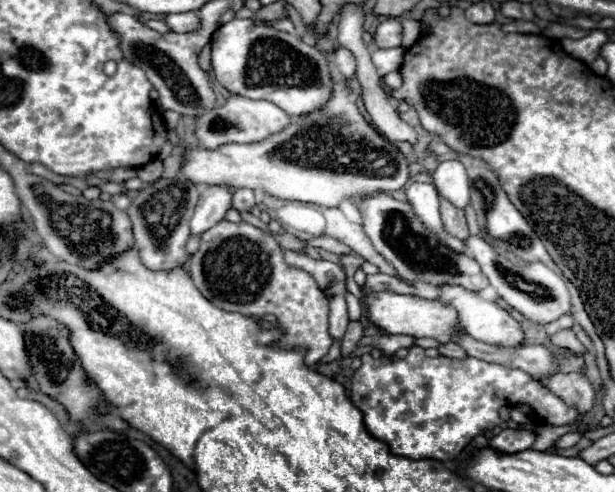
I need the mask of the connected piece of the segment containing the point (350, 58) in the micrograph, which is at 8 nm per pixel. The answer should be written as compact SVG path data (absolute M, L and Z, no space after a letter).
M344 47L336 49L334 55L332 55L332 61L334 61L336 71L338 71L344 79L352 79L352 77L356 75L356 59L354 59L354 55L352 55L348 49L344 49Z

